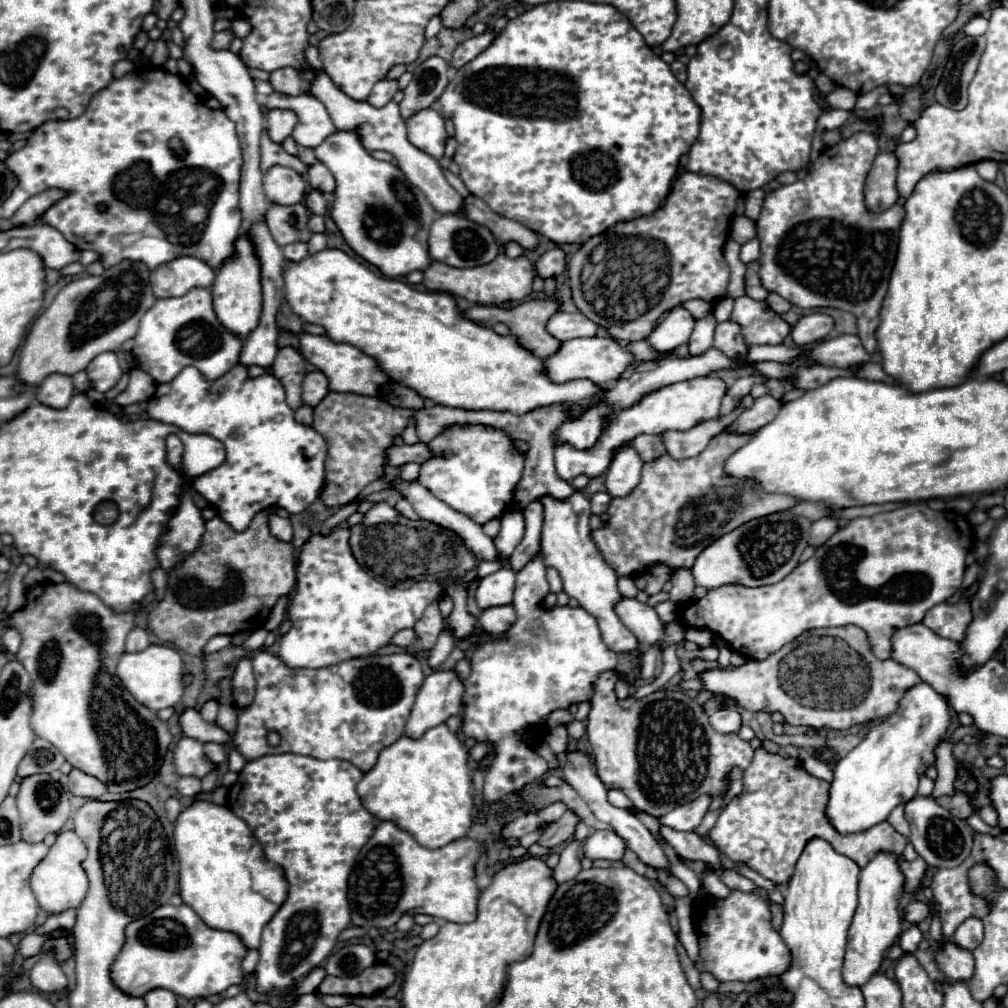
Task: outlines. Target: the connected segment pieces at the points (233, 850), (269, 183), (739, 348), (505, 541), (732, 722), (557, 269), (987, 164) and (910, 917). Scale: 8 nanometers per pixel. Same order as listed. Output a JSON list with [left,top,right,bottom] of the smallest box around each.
[[175,801,289,949],[263,165,307,205],[713,319,749,353],[493,511,525,557],[703,695,741,735],[535,247,565,279],[975,161,999,183],[903,901,933,923]]

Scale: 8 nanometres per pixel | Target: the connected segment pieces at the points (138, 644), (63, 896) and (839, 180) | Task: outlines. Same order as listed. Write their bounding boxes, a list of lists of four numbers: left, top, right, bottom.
[[125,629,149,653],[31,831,89,915],[757,131,905,353]]

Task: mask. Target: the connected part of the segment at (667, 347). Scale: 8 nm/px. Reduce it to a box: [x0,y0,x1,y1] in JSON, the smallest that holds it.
[649,307,695,353]

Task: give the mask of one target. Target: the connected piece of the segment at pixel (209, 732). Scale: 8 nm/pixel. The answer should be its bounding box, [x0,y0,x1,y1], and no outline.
[181,709,231,745]

